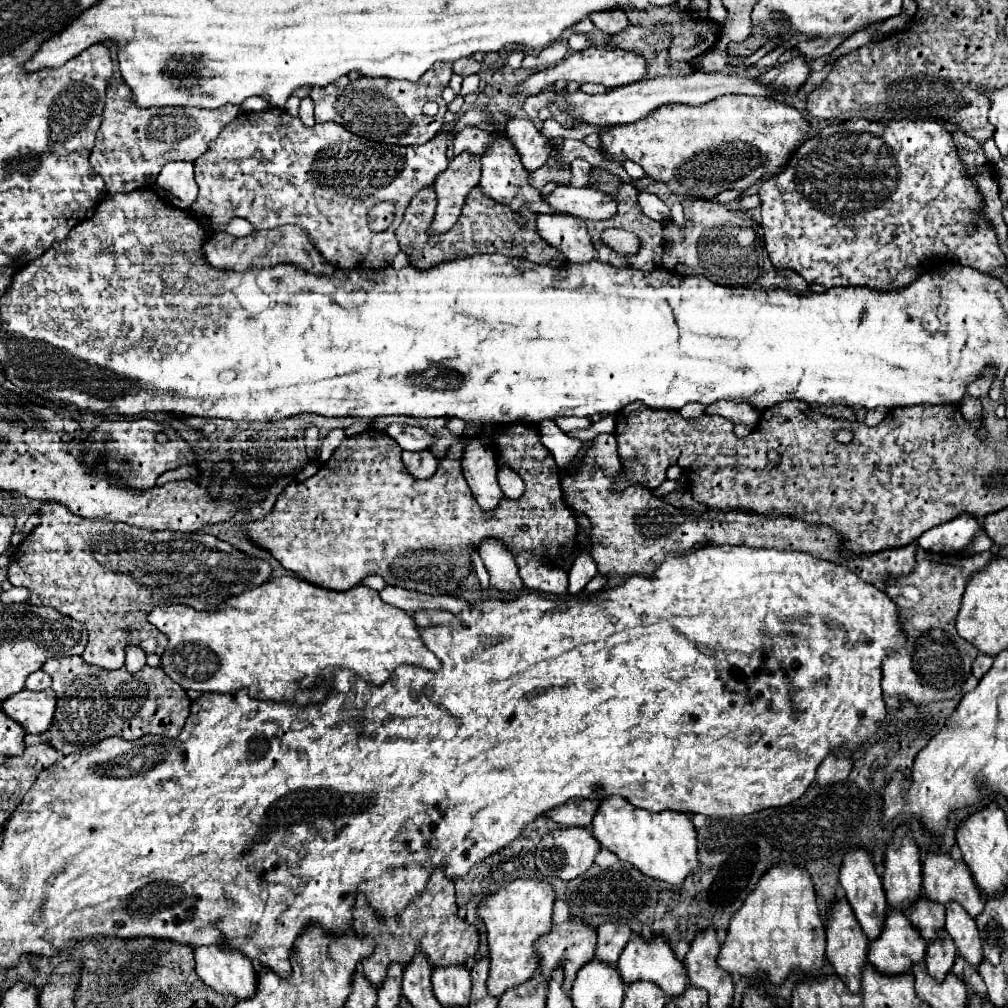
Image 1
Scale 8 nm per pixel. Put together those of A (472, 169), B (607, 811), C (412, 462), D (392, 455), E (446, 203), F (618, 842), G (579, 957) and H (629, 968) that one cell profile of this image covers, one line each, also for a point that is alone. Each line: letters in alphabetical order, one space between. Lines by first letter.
A E
B F
C
D
G
H

